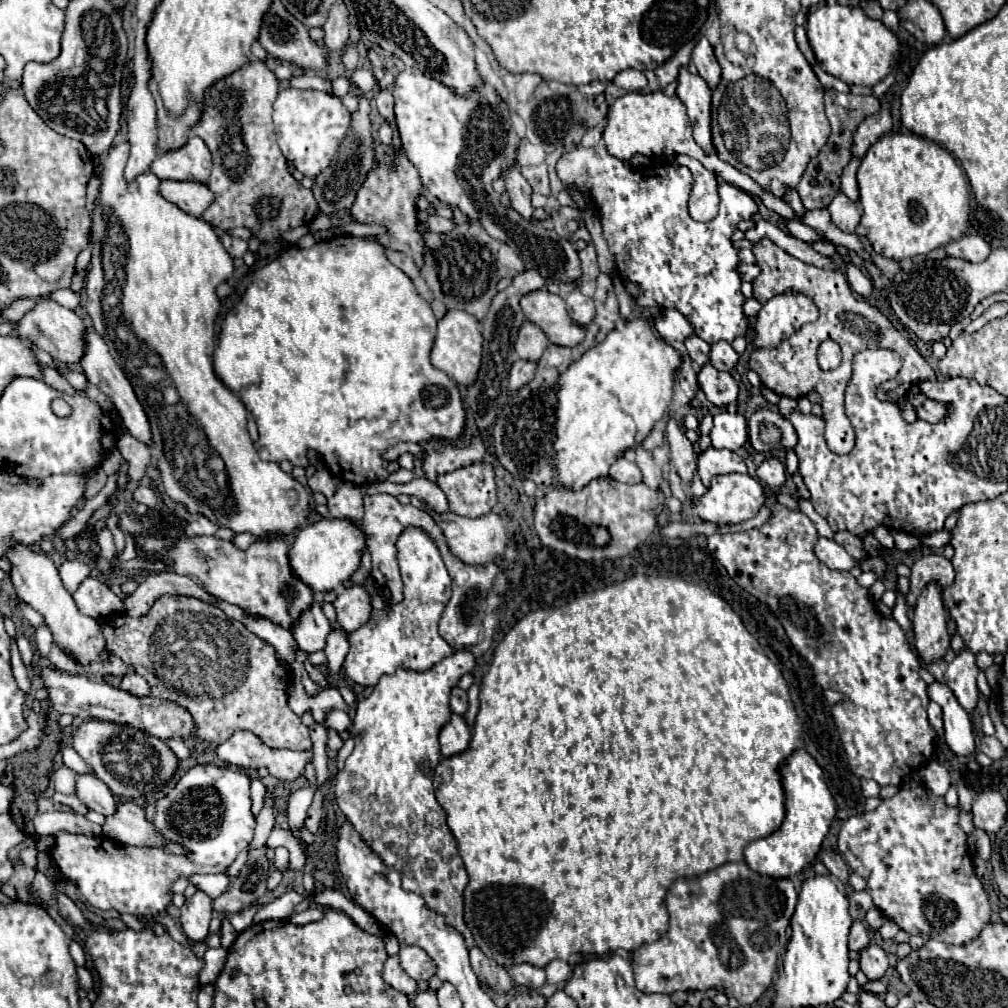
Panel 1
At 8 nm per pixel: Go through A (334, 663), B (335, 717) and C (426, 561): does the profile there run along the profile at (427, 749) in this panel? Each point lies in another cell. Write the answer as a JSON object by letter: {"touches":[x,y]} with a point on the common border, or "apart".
{"A":"apart","B":{"touches":[350,721]},"C":{"touches":[412,669]}}

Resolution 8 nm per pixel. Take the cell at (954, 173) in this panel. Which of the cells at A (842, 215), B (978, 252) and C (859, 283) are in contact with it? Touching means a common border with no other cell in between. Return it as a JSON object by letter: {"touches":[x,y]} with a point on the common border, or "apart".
{"A":{"touches":[860,215]},"B":{"touches":[956,239]},"C":"apart"}

